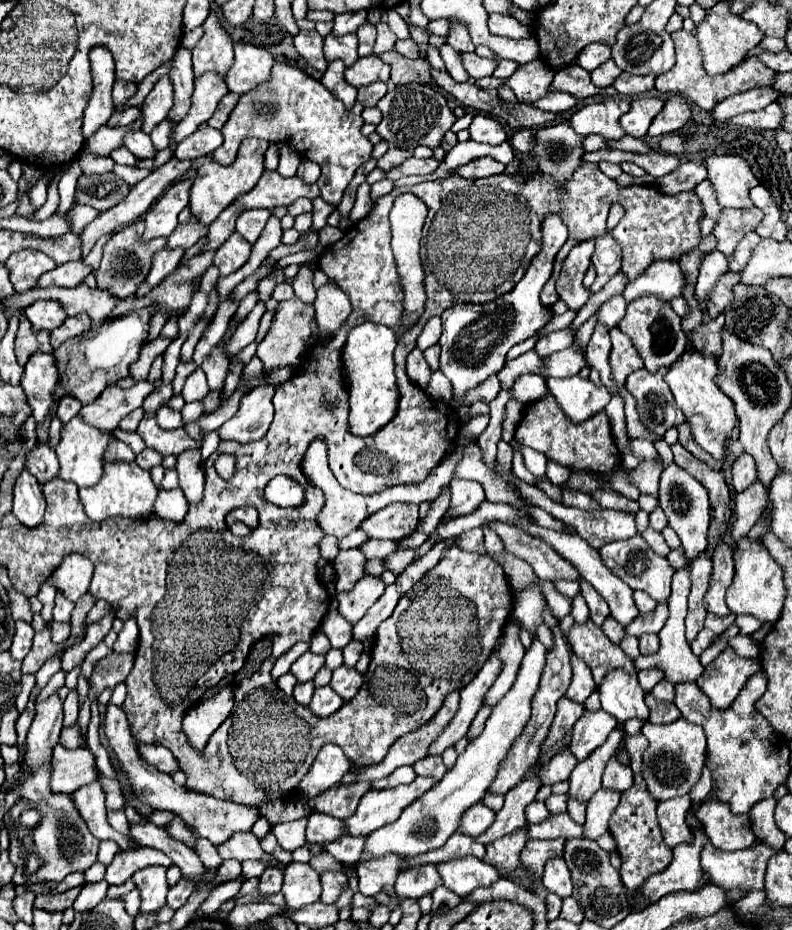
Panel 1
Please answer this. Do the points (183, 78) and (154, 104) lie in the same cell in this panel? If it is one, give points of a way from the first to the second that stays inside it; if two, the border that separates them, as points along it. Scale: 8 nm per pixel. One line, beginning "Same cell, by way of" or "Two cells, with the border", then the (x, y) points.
Two cells, with the border (167, 119), (168, 114), (171, 112), (172, 106), (174, 105), (174, 89), (172, 86), (173, 82), (171, 81), (171, 79), (168, 78), (168, 75)

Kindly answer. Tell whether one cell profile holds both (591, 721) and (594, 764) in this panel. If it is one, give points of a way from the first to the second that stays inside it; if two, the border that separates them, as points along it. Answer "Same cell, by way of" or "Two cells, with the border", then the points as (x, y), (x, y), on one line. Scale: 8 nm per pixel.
Two cells, with the border (577, 762), (586, 760), (592, 752), (596, 751), (596, 748), (604, 744), (610, 732), (620, 726)

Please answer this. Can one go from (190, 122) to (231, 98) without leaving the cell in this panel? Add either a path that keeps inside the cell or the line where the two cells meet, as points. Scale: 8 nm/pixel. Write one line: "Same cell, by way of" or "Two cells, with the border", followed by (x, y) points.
Two cells, with the border (208, 123), (208, 120), (214, 115), (220, 100), (229, 91)

